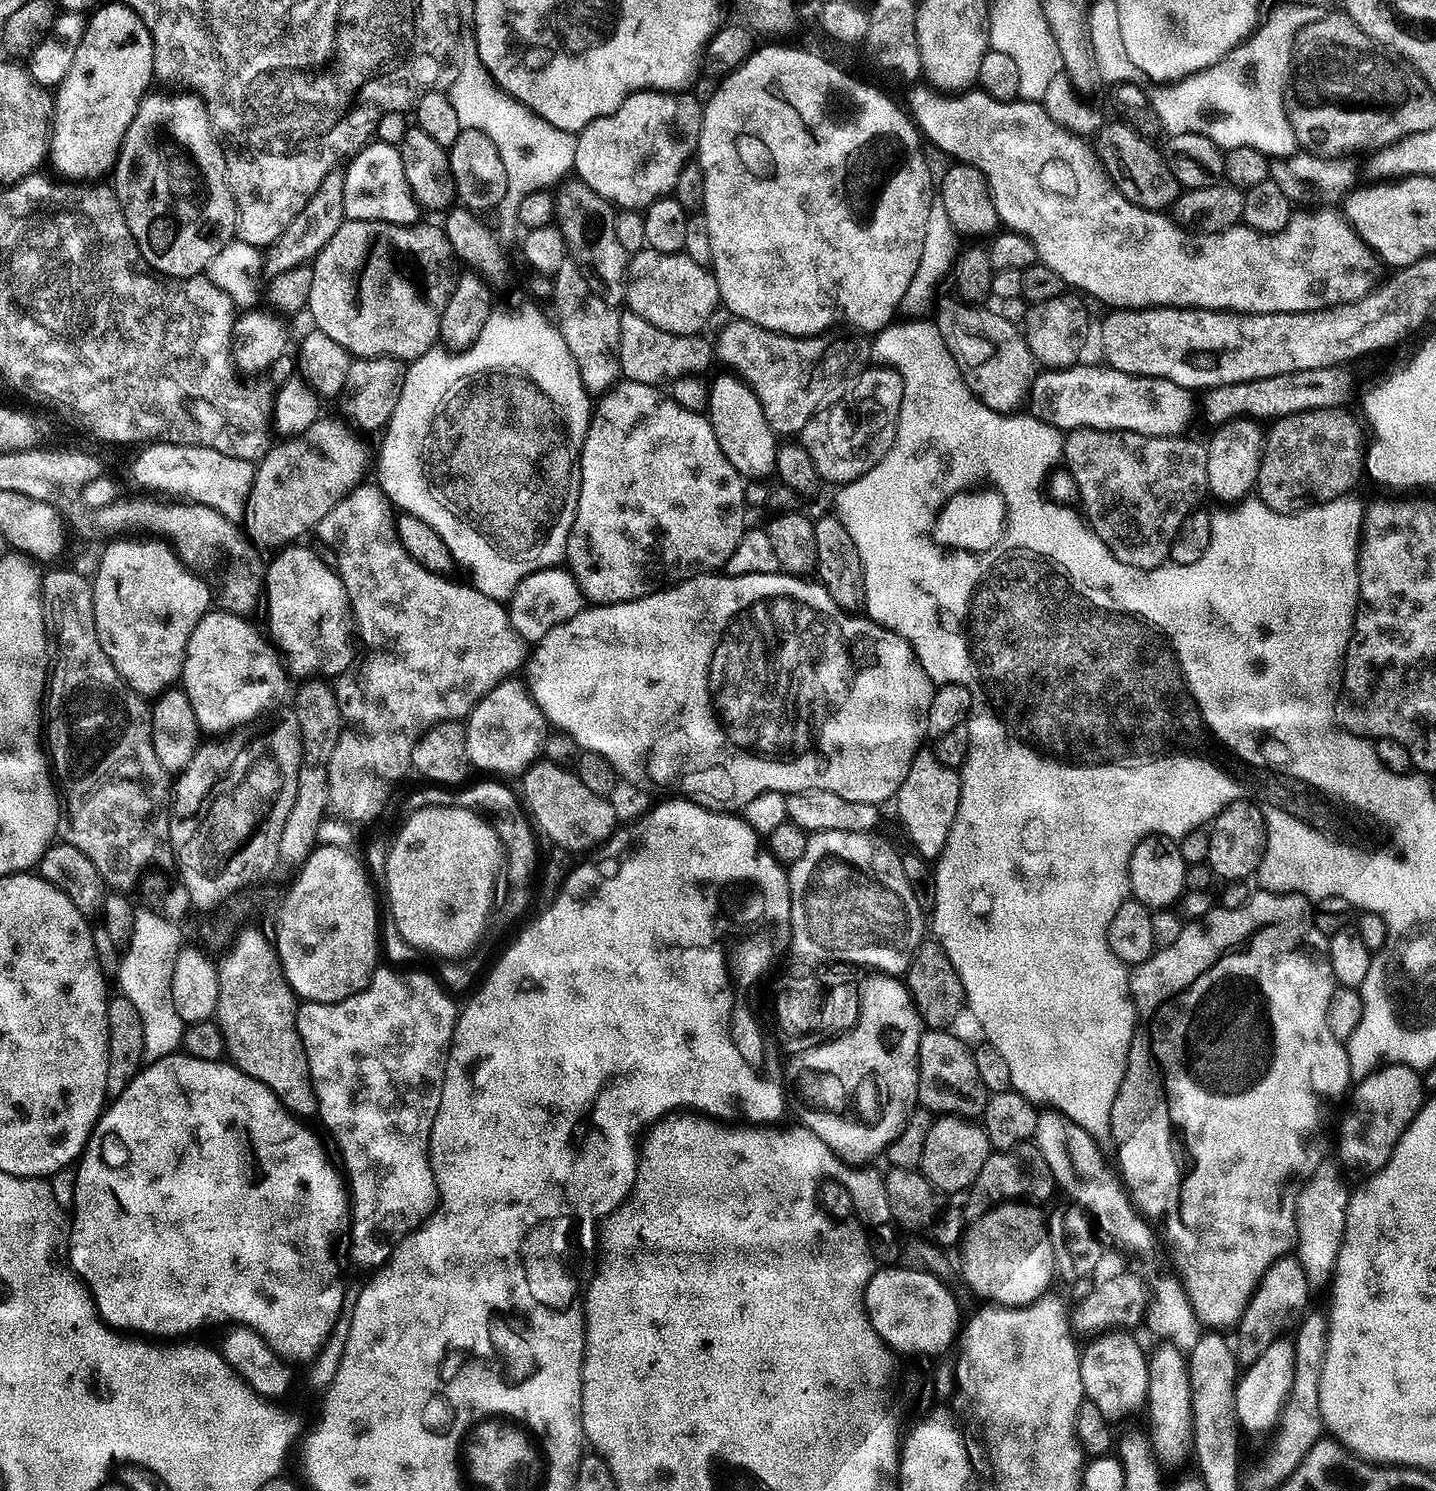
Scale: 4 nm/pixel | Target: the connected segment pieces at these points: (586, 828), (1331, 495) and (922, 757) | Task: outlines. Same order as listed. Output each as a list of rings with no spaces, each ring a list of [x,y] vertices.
[[[540,758],[523,773],[523,780],[522,800],[527,815],[541,833],[544,831],[552,839],[553,845],[577,854],[583,848],[595,849],[616,831],[618,821],[610,802],[603,796],[593,794],[571,767]]]
[[[1339,408],[1299,412],[1277,420],[1269,427],[1272,429],[1266,432],[1262,440],[1260,469],[1255,486],[1258,499],[1267,508],[1292,514],[1309,506],[1326,504],[1329,500],[1347,496],[1353,491],[1356,479],[1362,476],[1365,451],[1362,449],[1362,440],[1360,444],[1360,430],[1347,412]]]
[[[921,747],[915,758],[910,762],[910,770],[906,770],[906,778],[902,778],[902,786],[894,794],[894,805],[896,812],[900,815],[900,824],[904,827],[904,832],[908,835],[911,847],[918,855],[924,857],[929,862],[940,860],[949,839],[949,832],[955,824],[960,802],[960,772],[955,768],[944,765],[940,761],[939,755],[930,747]]]

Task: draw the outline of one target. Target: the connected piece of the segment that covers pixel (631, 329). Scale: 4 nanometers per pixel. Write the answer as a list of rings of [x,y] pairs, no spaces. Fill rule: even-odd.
[[[621,311],[620,337],[616,351],[620,356],[620,376],[624,380],[653,386],[668,386],[683,376],[700,376],[714,364],[713,341],[703,340],[704,338],[700,334],[670,334],[666,330],[658,330],[658,326],[646,322],[646,318],[638,318],[638,314]]]

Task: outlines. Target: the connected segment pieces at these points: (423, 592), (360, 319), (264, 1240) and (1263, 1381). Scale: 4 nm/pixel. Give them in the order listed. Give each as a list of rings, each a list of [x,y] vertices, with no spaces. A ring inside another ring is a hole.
[[[361,482],[347,492],[344,497],[337,502],[334,510],[330,510],[330,514],[326,514],[326,518],[322,518],[322,522],[314,529],[315,535],[320,535],[320,540],[326,547],[332,551],[331,559],[334,561],[334,569],[336,575],[339,576],[342,586],[348,595],[348,605],[352,607],[352,619],[354,621],[355,631],[358,633],[358,640],[364,643],[364,648],[368,653],[364,656],[364,665],[360,668],[357,676],[353,674],[345,674],[337,676],[334,680],[334,691],[336,693],[336,701],[340,707],[341,717],[345,721],[353,720],[355,727],[360,729],[368,737],[370,741],[370,755],[372,757],[372,768],[380,775],[380,779],[385,782],[391,780],[400,780],[412,768],[412,751],[418,742],[418,738],[426,731],[427,728],[433,728],[435,724],[440,724],[444,720],[463,721],[468,713],[472,711],[472,707],[480,701],[494,686],[498,686],[509,678],[515,677],[516,672],[527,661],[530,656],[529,645],[514,630],[514,626],[508,617],[508,609],[501,601],[490,598],[486,594],[482,594],[477,588],[473,588],[471,583],[455,584],[454,581],[448,580],[447,575],[431,572],[422,567],[418,562],[414,562],[414,558],[410,558],[410,554],[406,554],[406,550],[400,545],[400,540],[396,536],[396,527],[392,514],[388,514],[390,509],[389,501],[383,492],[375,483]]]
[[[345,219],[344,223],[342,223],[338,230],[335,231],[334,236],[330,238],[328,242],[324,246],[322,246],[321,250],[315,256],[315,259],[311,261],[311,267],[313,270],[313,282],[310,287],[310,294],[308,305],[306,307],[307,314],[312,315],[312,320],[314,323],[315,331],[321,332],[322,334],[326,334],[326,338],[332,338],[334,342],[338,344],[338,346],[342,346],[345,351],[348,352],[349,356],[353,358],[371,358],[374,356],[389,356],[392,360],[398,360],[401,362],[411,362],[416,360],[422,354],[426,354],[430,349],[434,347],[434,345],[440,339],[440,323],[442,322],[442,310],[446,310],[446,302],[450,298],[450,294],[452,293],[452,285],[454,283],[454,275],[452,276],[452,264],[454,265],[454,257],[452,255],[452,247],[450,246],[450,242],[446,238],[446,234],[444,233],[443,227],[436,226],[436,228],[431,228],[430,225],[421,223],[419,226],[397,226],[394,224],[381,224],[378,220],[349,220]]]
[[[175,1054],[141,1067],[126,1090],[122,1090],[122,1094],[100,1113],[100,1119],[93,1126],[92,1136],[84,1148],[84,1155],[75,1165],[76,1185],[70,1227],[66,1233],[67,1263],[92,1296],[97,1316],[109,1328],[120,1334],[139,1334],[144,1338],[188,1338],[191,1332],[208,1328],[211,1324],[243,1326],[259,1333],[273,1352],[285,1361],[315,1360],[343,1313],[340,1311],[344,1308],[344,1284],[340,1281],[340,1268],[332,1257],[332,1243],[340,1227],[349,1223],[350,1197],[345,1177],[338,1171],[337,1165],[328,1161],[327,1154],[299,1124],[267,1086],[250,1078],[250,1074],[231,1062]]]
[[[1282,1338],[1266,1350],[1253,1364],[1243,1369],[1236,1382],[1236,1422],[1241,1429],[1248,1432],[1268,1432],[1279,1425],[1280,1415],[1284,1413],[1284,1404],[1294,1382],[1295,1343]]]

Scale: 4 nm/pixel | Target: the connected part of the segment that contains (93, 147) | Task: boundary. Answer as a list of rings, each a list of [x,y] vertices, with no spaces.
[[[123,2],[103,4],[101,3],[87,17],[84,37],[74,54],[70,74],[55,91],[54,110],[80,108],[80,112],[102,112],[104,108],[104,112],[108,112],[110,116],[116,116],[117,142],[108,140],[108,144],[80,144],[84,146],[84,152],[80,148],[80,154],[78,154],[78,150],[72,150],[72,138],[76,138],[76,146],[82,140],[78,130],[76,130],[76,136],[72,136],[72,112],[54,114],[50,164],[53,164],[61,172],[57,173],[64,178],[80,180],[96,178],[99,177],[96,176],[99,172],[111,173],[115,169],[116,157],[120,154],[120,143],[124,140],[126,130],[141,100],[153,87],[152,39],[142,18]]]

